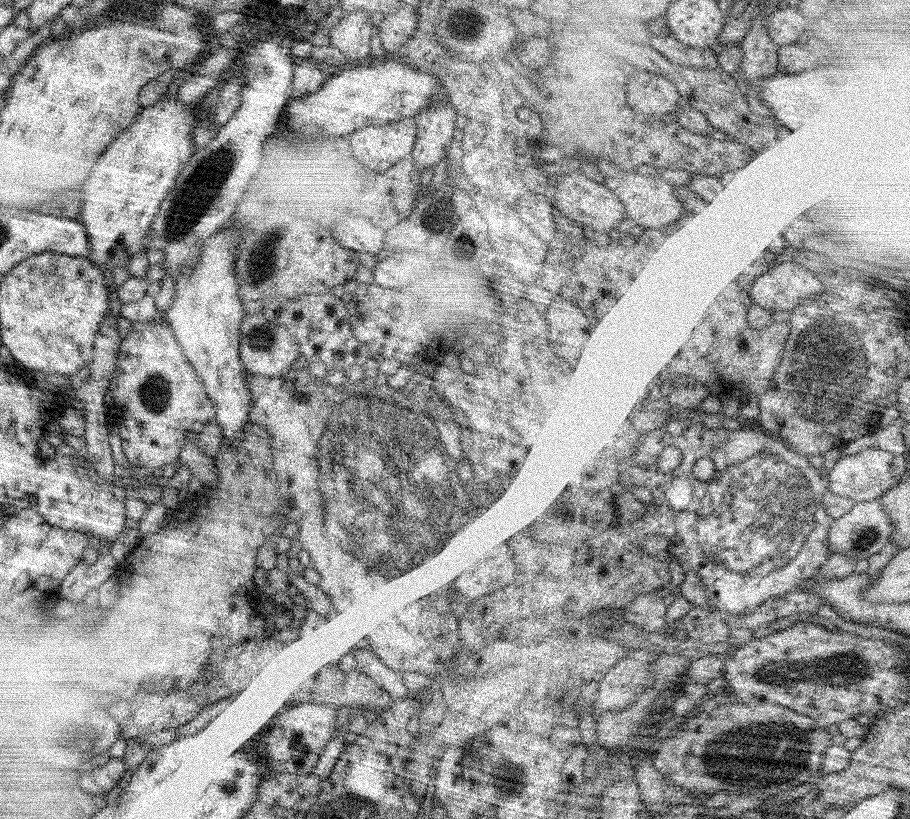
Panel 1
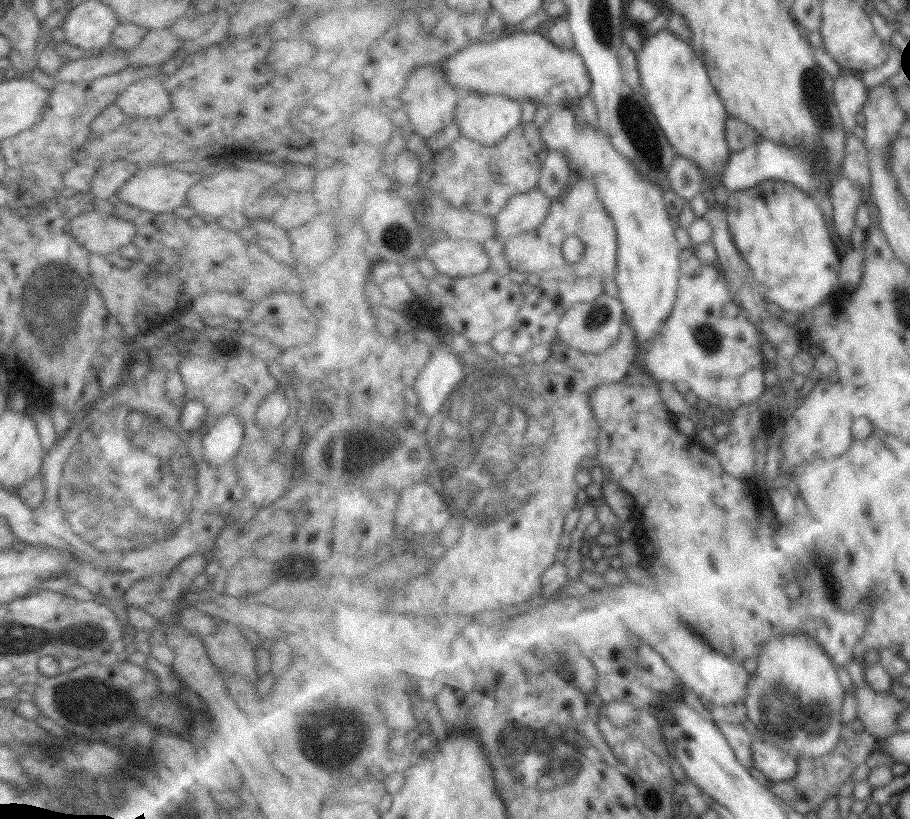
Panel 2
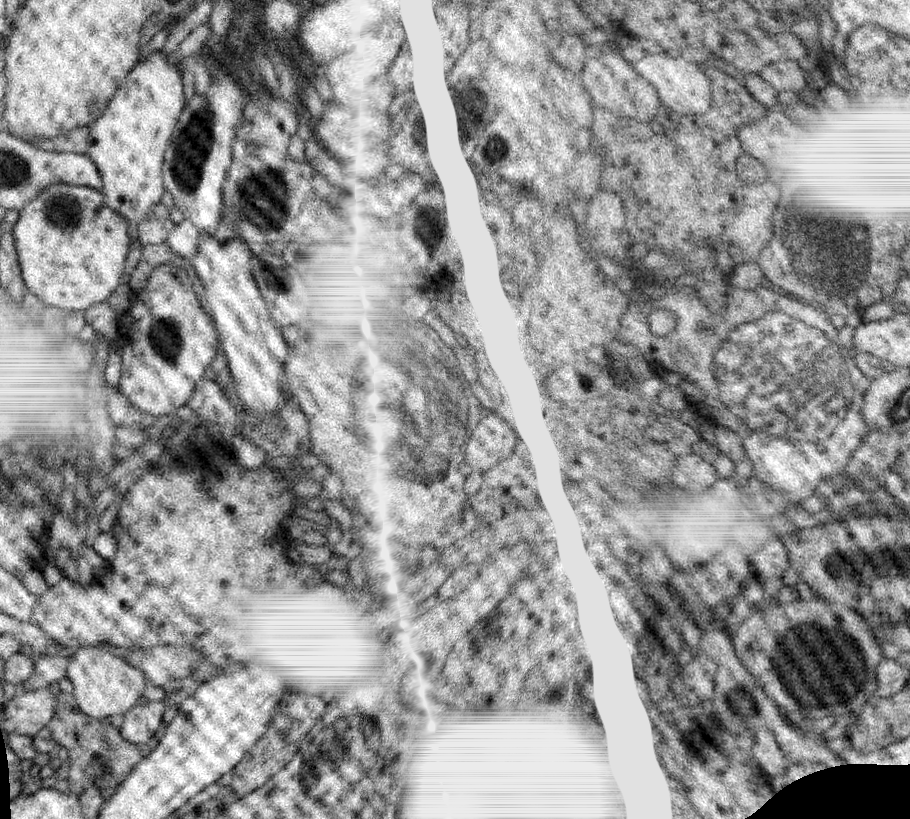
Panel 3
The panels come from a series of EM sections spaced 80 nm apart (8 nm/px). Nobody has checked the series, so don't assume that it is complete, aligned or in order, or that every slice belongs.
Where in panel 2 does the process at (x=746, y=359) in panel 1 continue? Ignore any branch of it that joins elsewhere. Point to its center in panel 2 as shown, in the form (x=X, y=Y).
(x=172, y=250)

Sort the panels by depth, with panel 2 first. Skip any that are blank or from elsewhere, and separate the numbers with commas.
2, 1, 3

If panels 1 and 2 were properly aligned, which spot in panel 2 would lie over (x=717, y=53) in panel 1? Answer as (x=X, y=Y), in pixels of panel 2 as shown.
(x=68, y=66)

